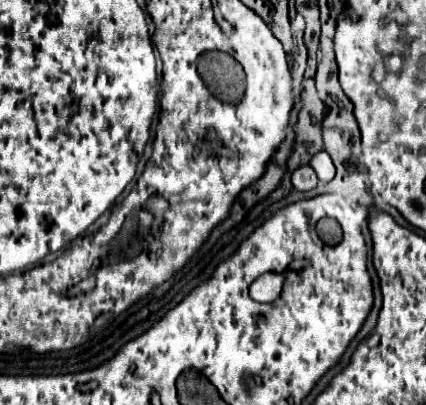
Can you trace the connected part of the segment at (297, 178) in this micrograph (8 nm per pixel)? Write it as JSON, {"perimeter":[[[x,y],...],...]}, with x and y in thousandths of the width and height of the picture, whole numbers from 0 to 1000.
{"perimeter":[[[714,407],[714,412],[700,412],[695,422],[685,422],[685,457],[700,472],[728,472],[742,462],[742,452],[746,452],[746,442],[742,442],[742,427],[732,422],[732,412]]]}

